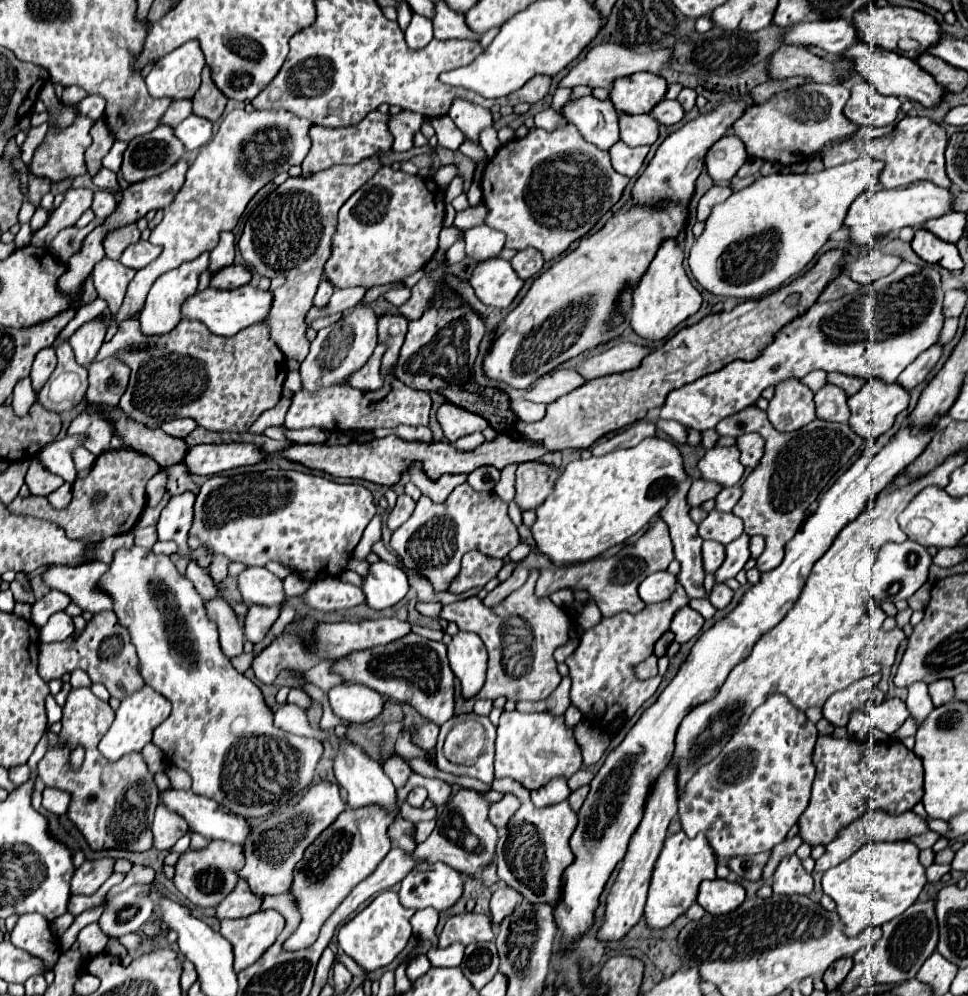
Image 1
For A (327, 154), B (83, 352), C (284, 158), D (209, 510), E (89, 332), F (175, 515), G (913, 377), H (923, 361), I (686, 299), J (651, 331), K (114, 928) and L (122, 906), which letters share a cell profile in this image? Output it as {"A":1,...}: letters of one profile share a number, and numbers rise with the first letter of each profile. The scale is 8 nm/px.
{"A":1,"B":2,"C":3,"D":4,"E":2,"F":5,"G":6,"H":6,"I":7,"J":7,"K":8,"L":8}

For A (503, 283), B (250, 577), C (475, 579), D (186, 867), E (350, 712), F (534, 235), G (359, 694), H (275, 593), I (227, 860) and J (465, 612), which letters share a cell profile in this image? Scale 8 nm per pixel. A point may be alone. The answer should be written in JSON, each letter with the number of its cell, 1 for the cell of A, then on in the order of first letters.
{"A":1,"B":2,"C":3,"D":4,"E":5,"F":6,"G":5,"H":2,"I":4,"J":7}

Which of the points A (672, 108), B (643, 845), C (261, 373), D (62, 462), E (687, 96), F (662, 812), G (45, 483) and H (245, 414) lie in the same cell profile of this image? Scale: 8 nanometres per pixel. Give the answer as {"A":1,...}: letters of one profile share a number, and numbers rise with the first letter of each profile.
{"A":1,"B":2,"C":3,"D":4,"E":5,"F":2,"G":6,"H":3}

